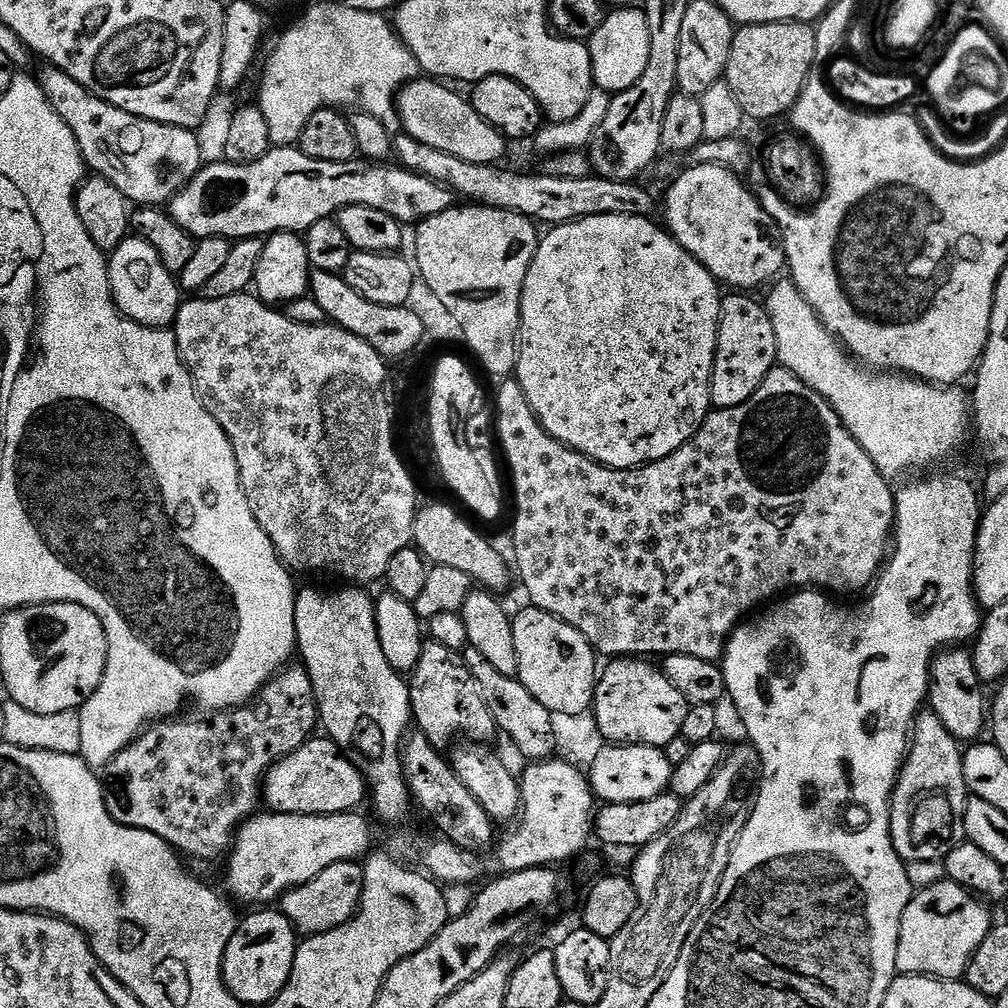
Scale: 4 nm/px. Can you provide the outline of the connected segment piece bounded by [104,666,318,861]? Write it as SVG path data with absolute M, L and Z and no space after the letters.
M302 666L285 667L276 673L264 689L260 691L259 696L251 704L245 704L242 708L234 708L226 712L215 713L212 720L180 720L181 718L168 718L163 722L156 722L147 730L140 733L131 744L127 744L120 753L115 756L106 769L106 791L104 801L114 818L127 828L137 828L146 830L150 834L158 834L177 853L185 857L193 856L196 860L220 860L223 861L229 855L230 849L236 839L236 833L241 824L244 824L251 816L257 815L262 808L262 789L264 787L264 776L273 768L278 761L294 754L307 740L313 739L315 728L318 728L318 713L316 711L316 695L314 686L310 682L310 674Z

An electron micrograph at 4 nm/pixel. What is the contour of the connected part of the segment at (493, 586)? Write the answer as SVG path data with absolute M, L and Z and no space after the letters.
M448 504L421 507L416 513L416 529L412 538L425 560L433 565L454 566L454 570L462 570L462 574L469 576L479 587L481 584L489 593L499 593L499 588L508 584L509 561L507 564L500 557L499 550L490 541L483 540Z

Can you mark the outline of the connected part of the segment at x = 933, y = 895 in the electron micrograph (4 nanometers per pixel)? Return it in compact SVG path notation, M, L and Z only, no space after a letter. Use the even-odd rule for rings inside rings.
M941 878L937 884L915 893L902 914L902 926L898 938L897 973L906 976L935 976L937 980L959 980L967 973L968 963L978 950L982 938L994 927L994 920L988 917L985 901L977 898L968 889L954 881Z

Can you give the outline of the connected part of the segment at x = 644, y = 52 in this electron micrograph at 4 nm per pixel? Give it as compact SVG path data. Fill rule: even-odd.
M643 7L620 8L617 12L609 11L605 15L602 26L594 30L594 34L586 41L588 53L592 59L592 83L597 89L609 94L630 90L646 74L646 66L650 62L650 22L646 22Z

